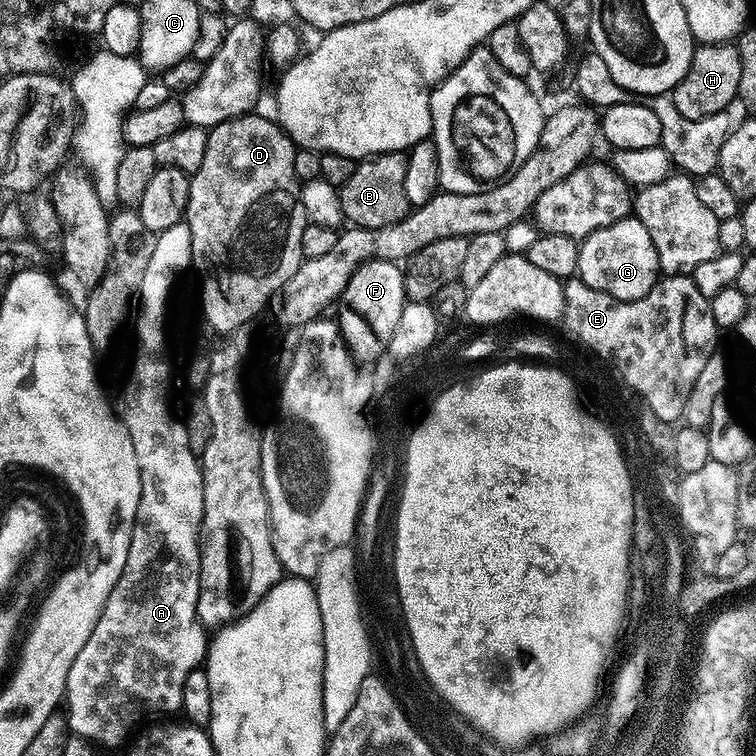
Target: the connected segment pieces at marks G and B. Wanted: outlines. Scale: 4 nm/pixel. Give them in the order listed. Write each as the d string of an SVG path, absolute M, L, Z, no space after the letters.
M635 218L619 220L605 228L594 230L586 239L579 241L580 253L576 267L578 278L594 290L602 290L619 300L637 300L642 294L650 294L662 273L658 262L658 250L650 242L646 226Z
M386 152L382 156L365 158L356 165L354 174L340 190L344 219L357 228L381 228L402 222L410 211L406 198L406 162L404 152Z

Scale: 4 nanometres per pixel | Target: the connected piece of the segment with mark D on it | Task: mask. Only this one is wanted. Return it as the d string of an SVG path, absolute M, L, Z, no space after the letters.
M256 115L230 118L208 129L206 155L202 157L202 166L198 166L198 170L191 173L188 182L188 205L184 211L187 223L193 226L201 224L194 236L194 260L197 265L205 259L213 264L216 256L220 256L220 248L224 248L224 240L232 236L232 228L240 224L240 216L244 216L244 208L248 208L248 200L256 200L260 192L268 192L268 188L276 188L276 184L288 184L288 180L298 180L294 172L297 145L292 143L288 133L275 119L267 120L264 116Z

